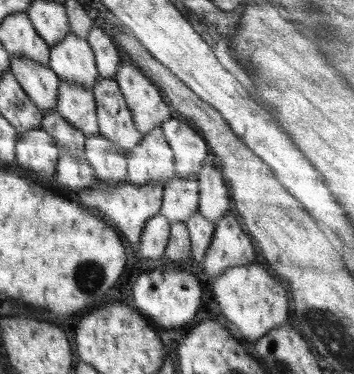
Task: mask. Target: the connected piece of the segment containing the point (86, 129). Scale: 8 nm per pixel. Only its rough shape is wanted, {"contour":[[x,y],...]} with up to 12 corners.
{"contour":[[59,82],[57,112],[86,138],[100,134],[91,88]]}

